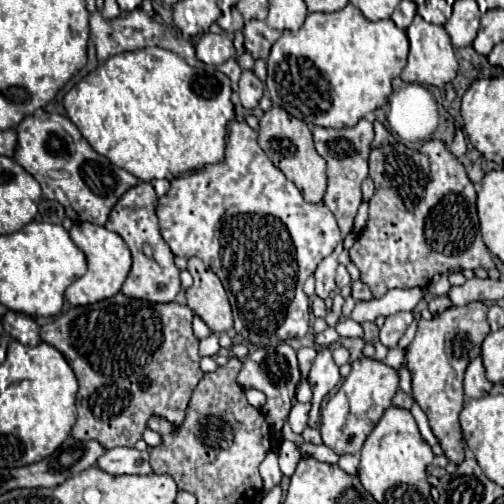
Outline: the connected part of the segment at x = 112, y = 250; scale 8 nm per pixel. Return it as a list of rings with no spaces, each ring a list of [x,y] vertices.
[[[76,222],[70,230],[70,238],[86,254],[88,270],[82,278],[78,278],[66,288],[68,302],[72,306],[84,306],[84,304],[94,304],[116,296],[130,272],[130,250],[124,244],[124,240],[116,232],[110,232],[104,226],[96,226],[88,222]]]

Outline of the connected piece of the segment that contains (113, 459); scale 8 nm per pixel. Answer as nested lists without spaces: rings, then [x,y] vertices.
[[[112,448],[100,456],[98,466],[110,474],[150,474],[148,452],[138,452],[136,448]]]

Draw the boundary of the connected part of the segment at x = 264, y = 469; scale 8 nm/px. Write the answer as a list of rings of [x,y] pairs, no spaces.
[[[270,452],[264,462],[260,464],[260,474],[264,478],[264,492],[272,490],[272,486],[280,484],[282,480],[282,472],[280,472],[280,466],[278,466],[278,452]]]

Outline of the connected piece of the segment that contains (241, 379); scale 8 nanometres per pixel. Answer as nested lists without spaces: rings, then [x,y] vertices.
[[[284,342],[270,346],[270,348],[258,348],[254,352],[250,352],[248,356],[244,356],[242,360],[242,368],[238,372],[238,386],[242,386],[244,390],[256,388],[260,392],[266,394],[268,402],[262,408],[266,422],[280,432],[284,426],[284,420],[288,418],[288,412],[292,408],[292,398],[296,394],[296,386],[300,382],[300,370],[298,370],[298,360],[296,360],[296,350]]]

